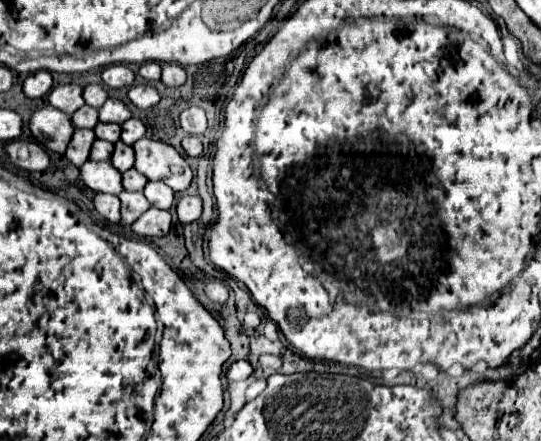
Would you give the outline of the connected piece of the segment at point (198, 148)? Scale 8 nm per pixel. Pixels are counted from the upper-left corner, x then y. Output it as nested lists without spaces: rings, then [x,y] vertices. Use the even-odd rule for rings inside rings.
[[[185,137],[181,141],[181,149],[183,149],[183,153],[187,157],[199,157],[203,153],[203,145],[201,145],[201,141],[197,137]]]

